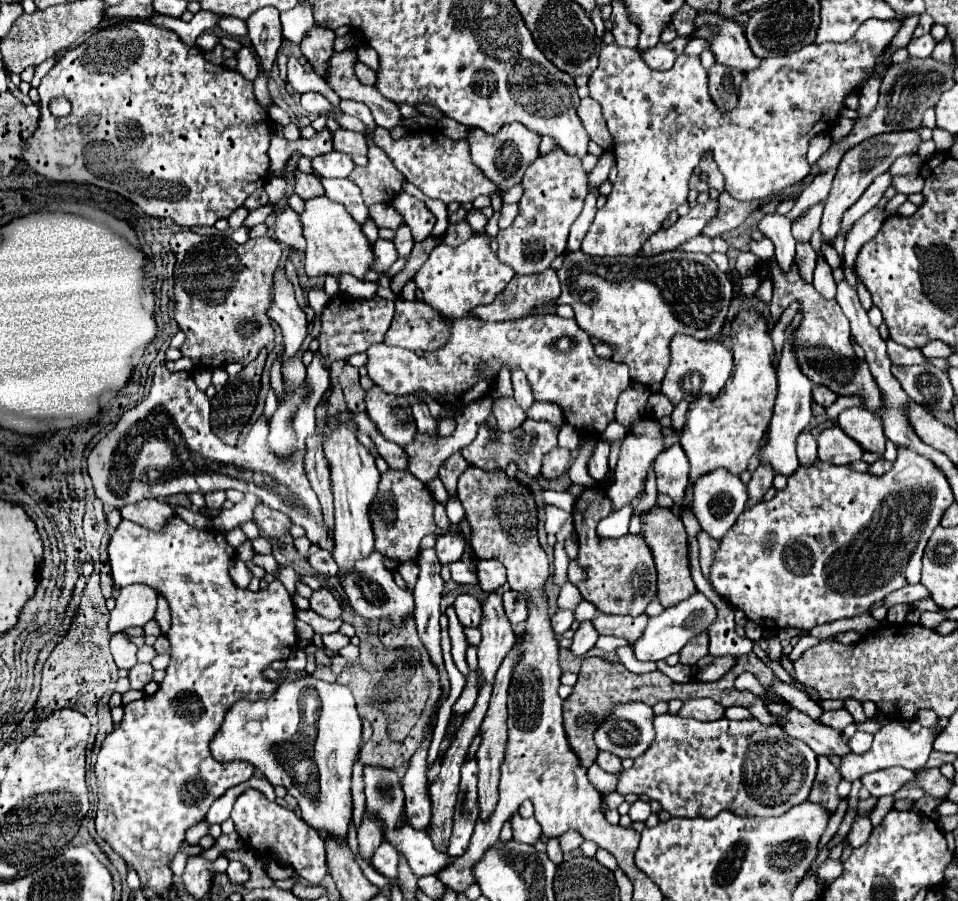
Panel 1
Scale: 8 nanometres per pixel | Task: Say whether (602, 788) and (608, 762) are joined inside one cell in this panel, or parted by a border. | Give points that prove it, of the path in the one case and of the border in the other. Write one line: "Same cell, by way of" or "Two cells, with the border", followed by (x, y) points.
Two cells, with the border (595, 763), (597, 763), (599, 765), (599, 768), (601, 768), (601, 770), (604, 770), (606, 773), (620, 775)

